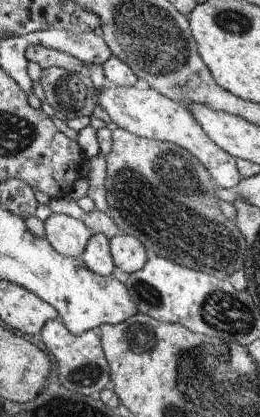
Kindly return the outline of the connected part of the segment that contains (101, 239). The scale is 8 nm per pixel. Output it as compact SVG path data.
M93 232L88 239L86 249L81 253L83 262L98 275L112 275L114 271L114 262L111 256L109 238L103 233Z

